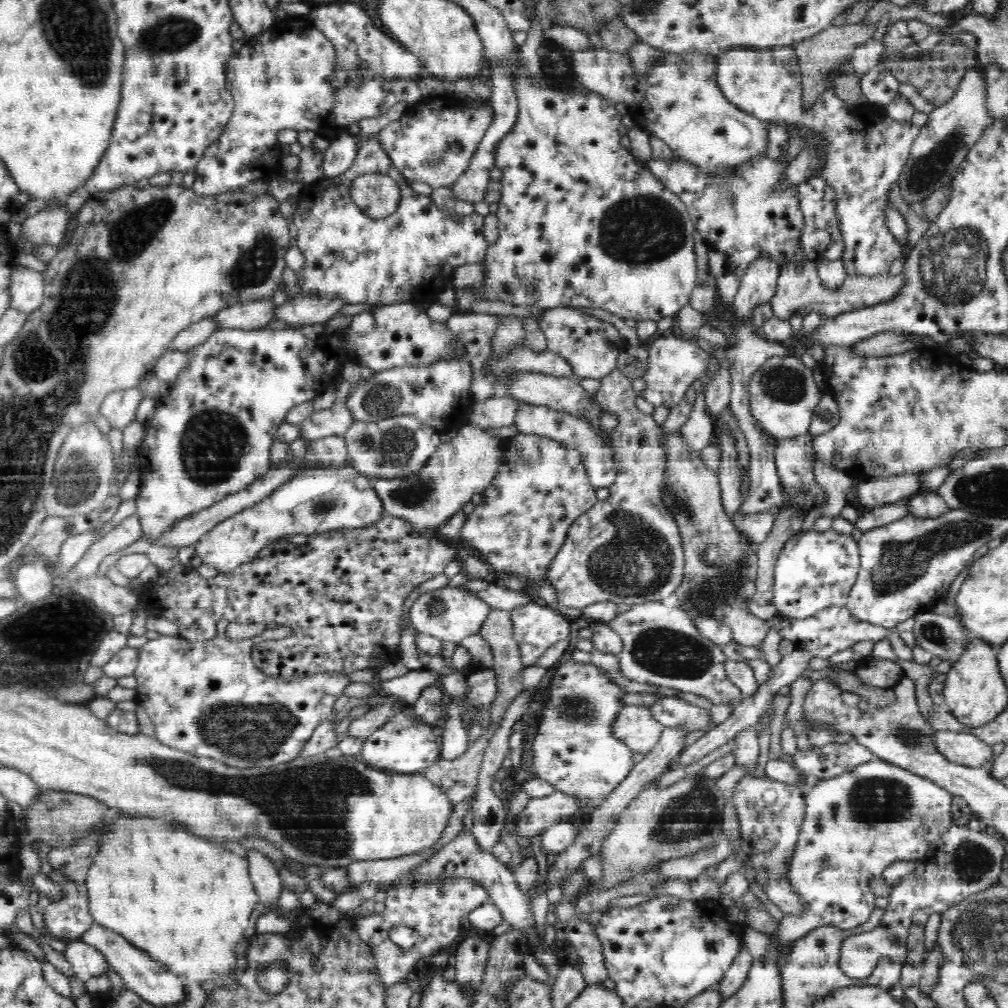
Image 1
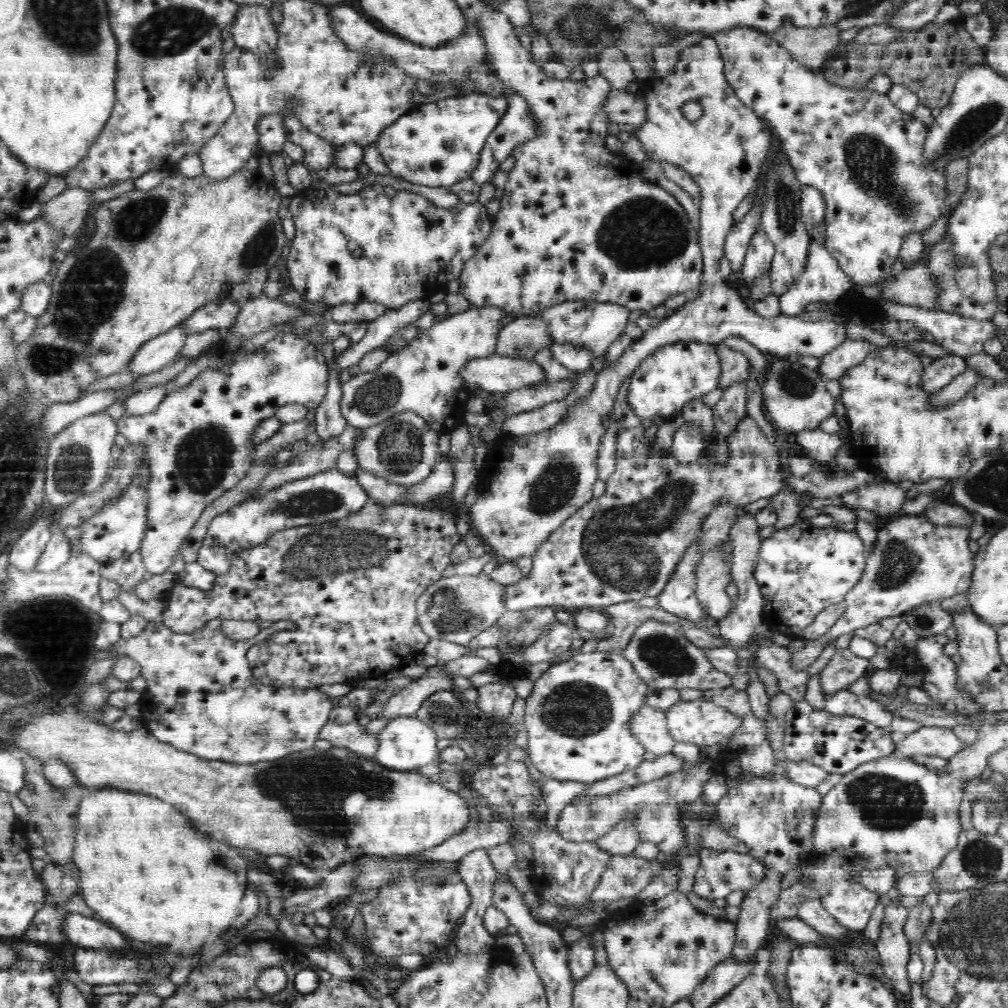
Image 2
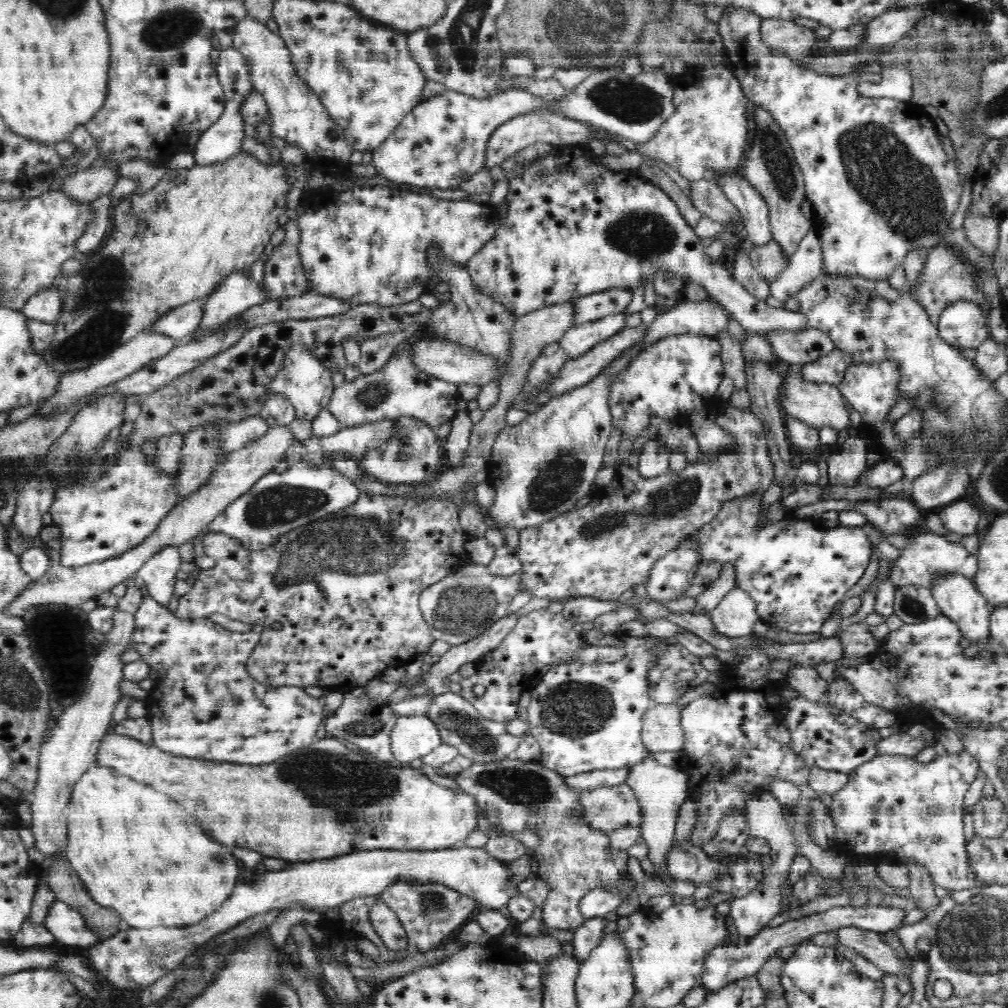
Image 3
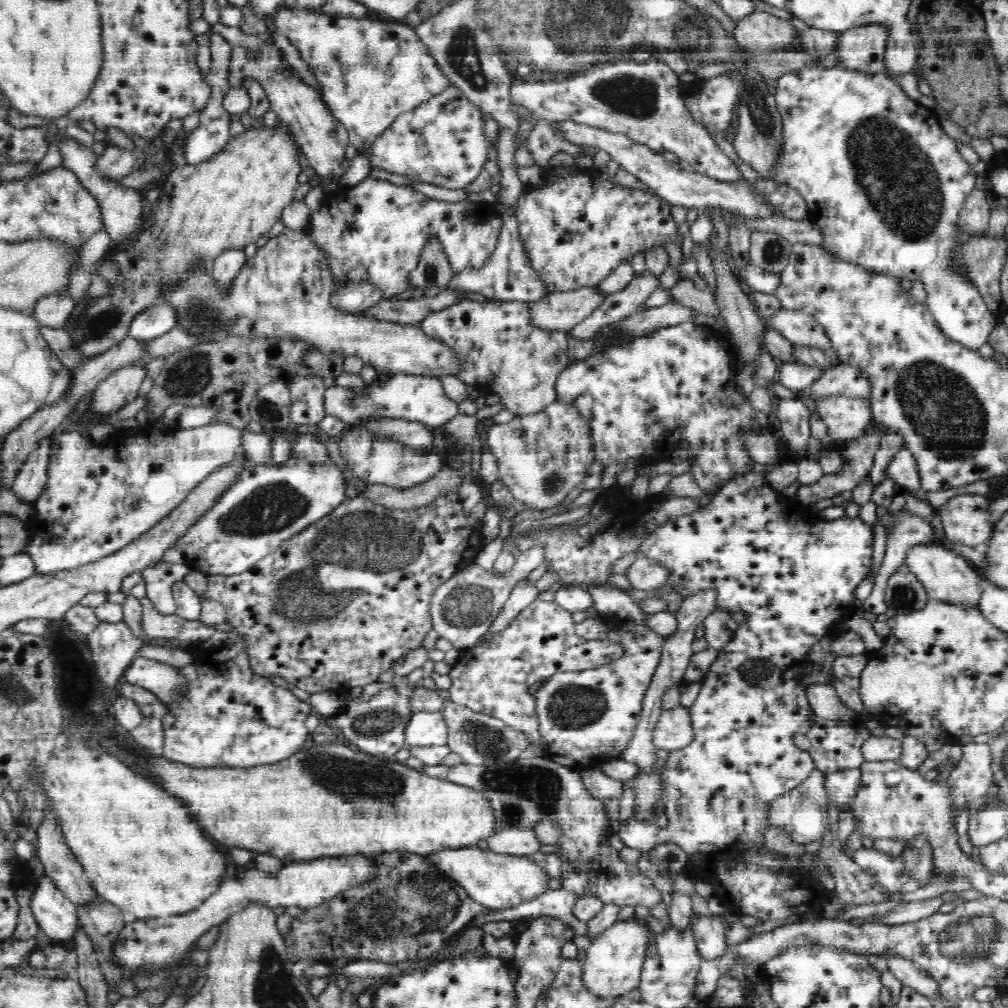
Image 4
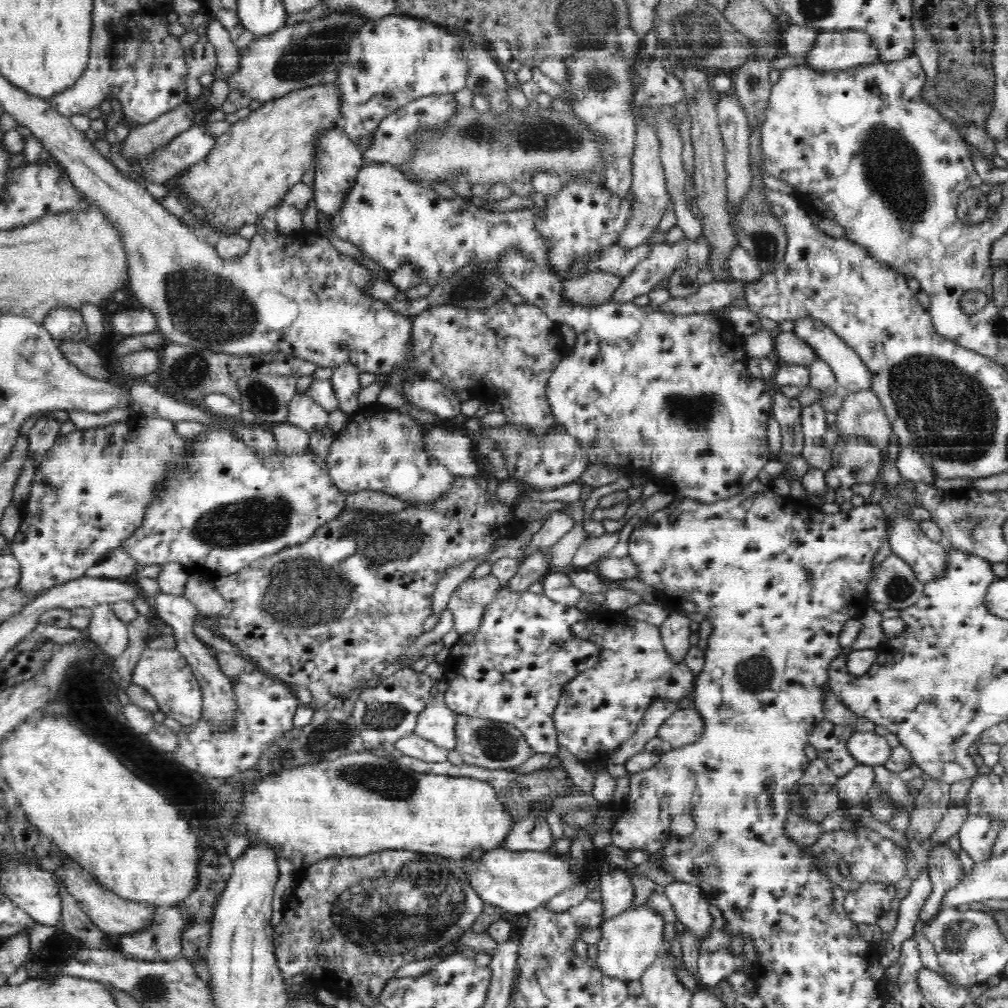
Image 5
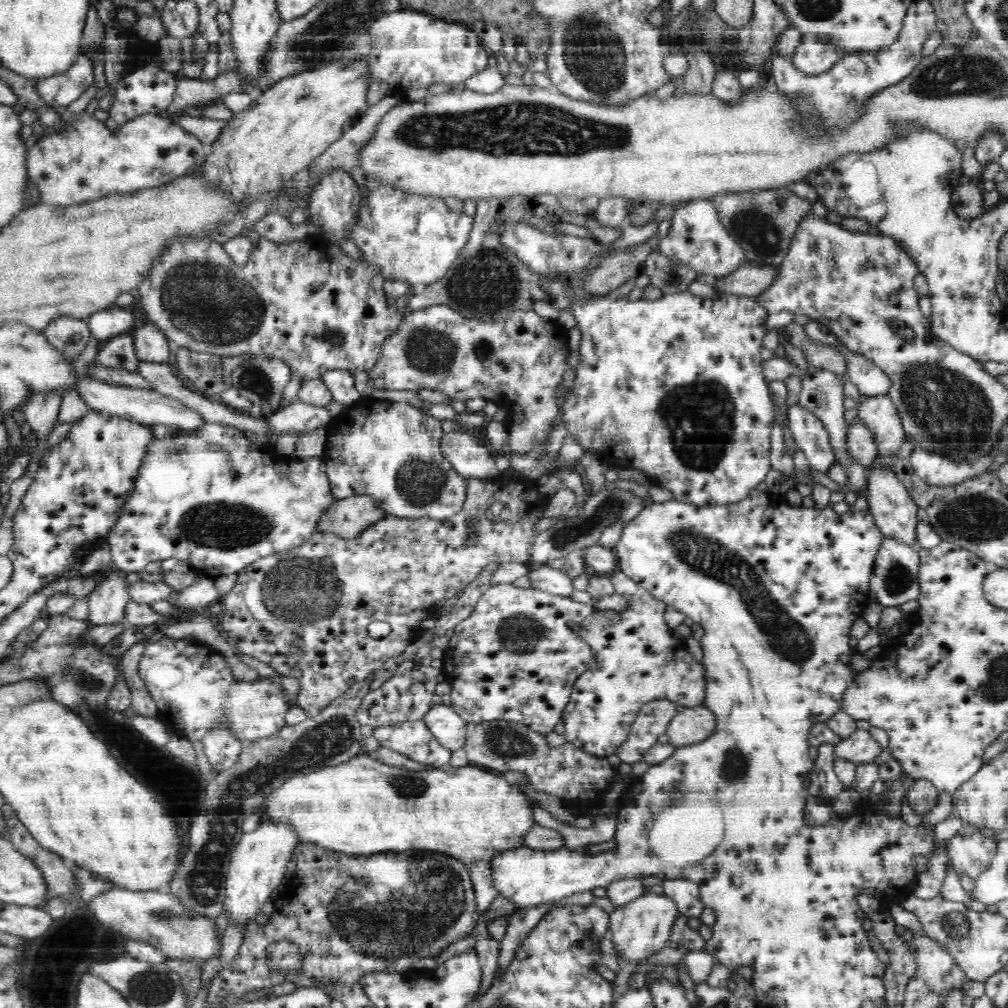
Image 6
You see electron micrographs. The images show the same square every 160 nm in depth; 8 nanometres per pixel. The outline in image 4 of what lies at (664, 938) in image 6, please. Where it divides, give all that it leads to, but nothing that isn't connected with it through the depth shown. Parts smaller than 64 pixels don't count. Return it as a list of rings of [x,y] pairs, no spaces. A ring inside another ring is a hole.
[[[616,921],[610,928],[595,936],[582,961],[582,982],[594,998],[621,998],[639,988],[643,958],[647,948],[648,930],[636,922]]]

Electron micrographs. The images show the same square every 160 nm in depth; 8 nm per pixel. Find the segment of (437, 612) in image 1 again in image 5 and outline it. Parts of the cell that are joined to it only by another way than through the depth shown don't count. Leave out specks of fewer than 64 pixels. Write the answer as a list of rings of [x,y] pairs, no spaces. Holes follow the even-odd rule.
[[[552,511],[545,519],[540,530],[532,536],[530,544],[528,544],[528,548],[526,549],[525,556],[528,556],[532,551],[550,548],[557,540],[560,540],[574,527],[574,520],[566,511]],[[489,574],[480,579],[468,578],[453,590],[447,607],[454,615],[454,629],[460,636],[480,624],[482,608],[494,600],[502,585],[501,580]]]

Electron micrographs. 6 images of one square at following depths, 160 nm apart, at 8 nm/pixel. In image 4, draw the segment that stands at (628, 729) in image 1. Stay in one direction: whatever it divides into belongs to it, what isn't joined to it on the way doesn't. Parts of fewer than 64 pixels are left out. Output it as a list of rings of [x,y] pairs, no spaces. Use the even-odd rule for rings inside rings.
[[[680,706],[664,710],[651,734],[654,746],[658,749],[670,752],[684,748],[694,740],[689,709]]]

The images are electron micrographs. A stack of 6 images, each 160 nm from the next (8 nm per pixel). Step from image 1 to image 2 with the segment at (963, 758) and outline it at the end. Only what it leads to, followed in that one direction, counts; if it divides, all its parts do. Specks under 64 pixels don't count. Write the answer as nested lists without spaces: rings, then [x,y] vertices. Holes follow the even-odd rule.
[[[937,726],[920,727],[914,733],[904,736],[903,739],[904,742],[898,744],[892,752],[903,759],[910,754],[925,753],[949,760],[951,756],[960,754],[966,748],[964,741],[960,740],[952,729]]]

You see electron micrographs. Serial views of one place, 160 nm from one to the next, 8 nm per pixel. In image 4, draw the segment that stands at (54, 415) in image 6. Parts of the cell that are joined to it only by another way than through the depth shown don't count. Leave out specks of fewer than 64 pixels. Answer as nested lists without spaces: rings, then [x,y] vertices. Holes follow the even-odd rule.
[[[51,437],[43,438],[24,462],[24,465],[12,484],[11,490],[20,502],[34,504],[35,500],[43,493],[47,479],[51,450]]]

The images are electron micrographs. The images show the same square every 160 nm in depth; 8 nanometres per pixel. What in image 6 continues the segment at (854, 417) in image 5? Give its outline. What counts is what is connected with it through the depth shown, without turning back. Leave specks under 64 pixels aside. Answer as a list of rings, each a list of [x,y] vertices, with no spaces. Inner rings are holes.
[[[888,394],[864,398],[858,418],[858,423],[862,423],[874,436],[881,458],[896,454],[899,446],[907,441],[902,420]]]

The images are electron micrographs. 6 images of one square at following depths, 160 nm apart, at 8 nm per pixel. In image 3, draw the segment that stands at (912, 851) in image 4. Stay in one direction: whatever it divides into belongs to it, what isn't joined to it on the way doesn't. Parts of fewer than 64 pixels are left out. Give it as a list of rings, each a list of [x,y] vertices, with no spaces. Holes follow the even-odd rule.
[[[910,862],[905,864],[908,869],[908,878],[910,883],[910,897],[914,899],[916,908],[923,909],[926,913],[932,913],[934,908],[938,906],[939,899],[934,894],[935,884],[926,867]]]

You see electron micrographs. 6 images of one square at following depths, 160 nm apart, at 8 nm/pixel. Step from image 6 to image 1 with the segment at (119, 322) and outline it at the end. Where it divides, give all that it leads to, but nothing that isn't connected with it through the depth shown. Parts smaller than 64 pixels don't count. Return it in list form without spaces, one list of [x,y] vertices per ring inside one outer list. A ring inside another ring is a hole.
[[[270,298],[238,303],[224,311],[216,312],[213,316],[218,329],[260,329],[276,321],[274,308],[274,300]]]

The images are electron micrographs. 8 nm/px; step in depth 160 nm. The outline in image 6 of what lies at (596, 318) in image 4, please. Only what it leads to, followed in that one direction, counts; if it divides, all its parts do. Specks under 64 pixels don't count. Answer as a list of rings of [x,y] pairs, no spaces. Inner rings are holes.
[[[694,199],[679,204],[671,218],[668,234],[657,240],[656,247],[666,258],[682,262],[692,271],[706,274],[710,280],[725,277],[746,263],[742,247],[724,228],[711,199]]]

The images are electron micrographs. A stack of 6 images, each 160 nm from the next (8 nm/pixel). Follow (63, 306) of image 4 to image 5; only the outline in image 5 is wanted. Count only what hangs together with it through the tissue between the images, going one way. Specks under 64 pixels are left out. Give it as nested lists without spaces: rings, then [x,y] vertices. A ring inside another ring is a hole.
[[[70,307],[50,311],[42,326],[58,342],[62,340],[81,342],[87,338],[87,327],[80,310]]]

